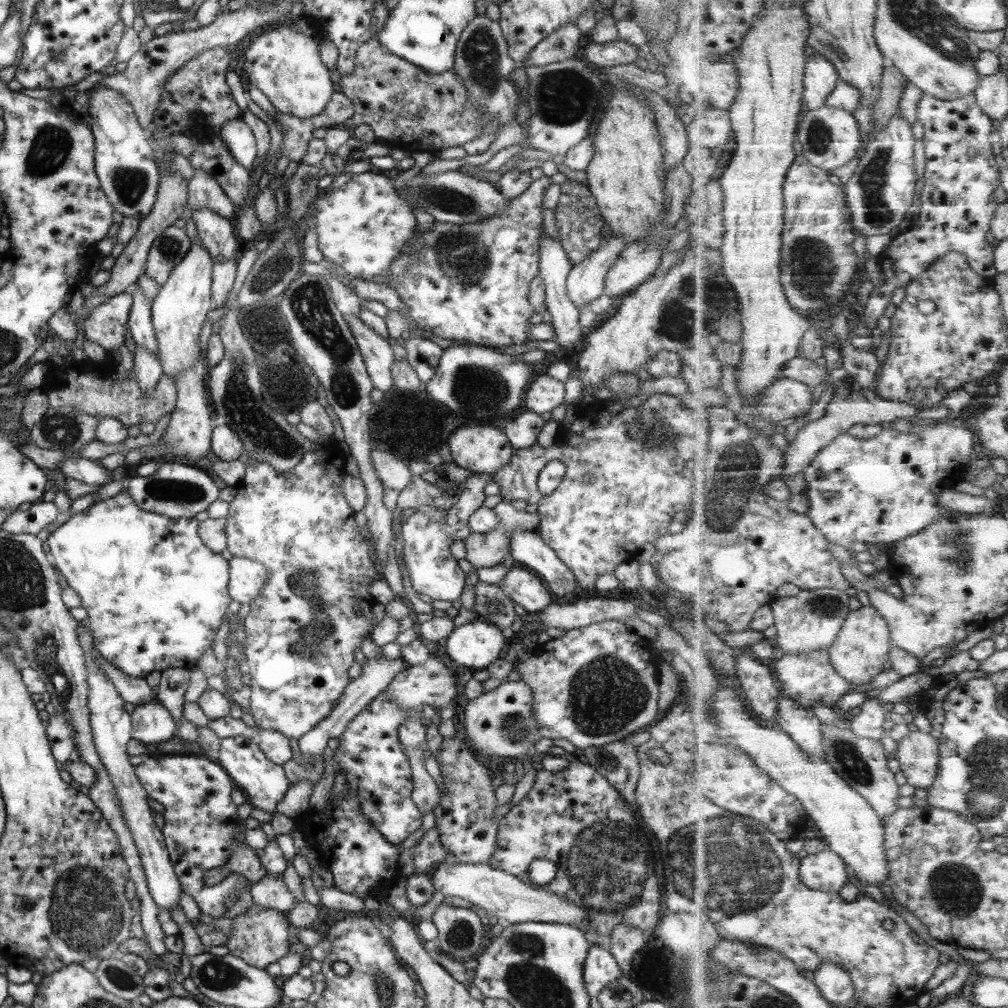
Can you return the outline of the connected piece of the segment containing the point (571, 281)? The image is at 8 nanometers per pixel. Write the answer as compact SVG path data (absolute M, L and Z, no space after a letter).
M612 234L569 271L566 278L567 294L578 309L603 294L605 275L624 246L622 238Z

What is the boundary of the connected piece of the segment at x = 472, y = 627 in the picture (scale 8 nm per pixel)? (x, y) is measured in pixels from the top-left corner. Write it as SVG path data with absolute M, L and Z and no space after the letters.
M475 616L469 622L454 626L444 646L447 656L455 664L481 670L501 658L499 651L504 644L500 629Z

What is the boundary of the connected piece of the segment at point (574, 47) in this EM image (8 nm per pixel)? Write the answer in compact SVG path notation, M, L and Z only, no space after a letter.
M575 23L564 24L541 40L526 57L531 66L543 66L578 57L579 38L583 35Z

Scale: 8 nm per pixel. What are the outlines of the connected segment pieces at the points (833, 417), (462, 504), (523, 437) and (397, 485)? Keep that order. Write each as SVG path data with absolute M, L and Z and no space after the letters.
M852 387L850 397L842 398L839 395L833 396L830 403L825 408L825 415L816 421L809 421L804 424L797 432L797 437L792 441L790 446L785 450L785 471L783 471L783 480L791 475L802 472L811 466L813 460L819 452L827 447L827 445L841 433L849 432L851 426L855 424L878 424L882 427L890 425L893 420L906 418L915 420L917 411L921 407L909 404L907 402L899 402L885 400L881 395L871 391L871 389L863 389L862 387Z
M471 473L461 484L461 493L453 497L453 506L445 512L445 519L441 523L429 521L425 515L411 514L399 530L401 536L401 558L407 568L411 588L417 595L427 595L432 601L441 600L453 602L459 598L463 589L466 576L451 556L451 543L464 541L471 535L467 526L469 516L479 507L482 507L485 494L483 489L487 486L487 474Z
M526 409L509 417L502 424L501 429L511 447L517 450L519 448L529 448L536 443L536 436L544 422L539 414Z
M371 446L369 461L375 467L377 479L379 479L385 488L401 492L409 484L409 480L413 476L408 470L408 466L405 466L403 462L400 462L397 458L393 458L387 452L377 450L375 446Z

